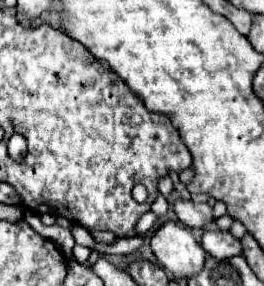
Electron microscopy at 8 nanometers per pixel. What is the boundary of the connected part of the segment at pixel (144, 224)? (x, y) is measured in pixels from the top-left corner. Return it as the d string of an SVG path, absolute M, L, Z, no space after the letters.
M152 211L144 213L142 219L138 221L138 235L140 235L140 233L148 233L148 231L156 225L156 221L158 221L158 215L156 215L156 213L152 213Z

